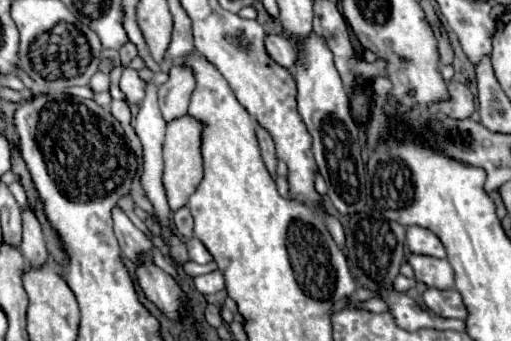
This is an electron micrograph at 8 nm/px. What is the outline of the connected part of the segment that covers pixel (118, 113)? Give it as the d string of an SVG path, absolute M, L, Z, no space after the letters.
M113 99L111 105L109 105L109 109L111 109L113 117L117 117L117 119L123 123L125 135L127 135L127 137L133 137L135 131L133 131L133 125L131 125L131 109L129 109L127 101L117 101L117 99Z

